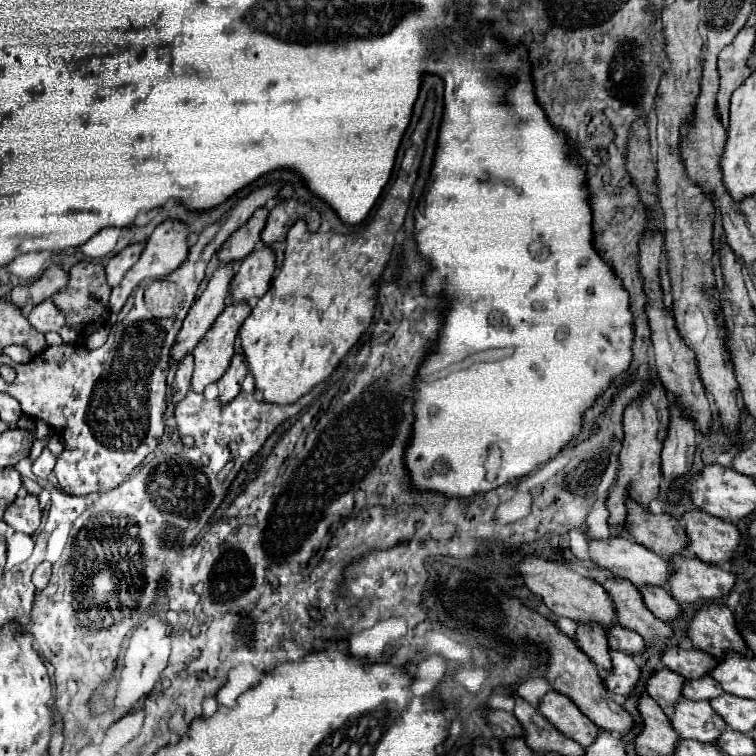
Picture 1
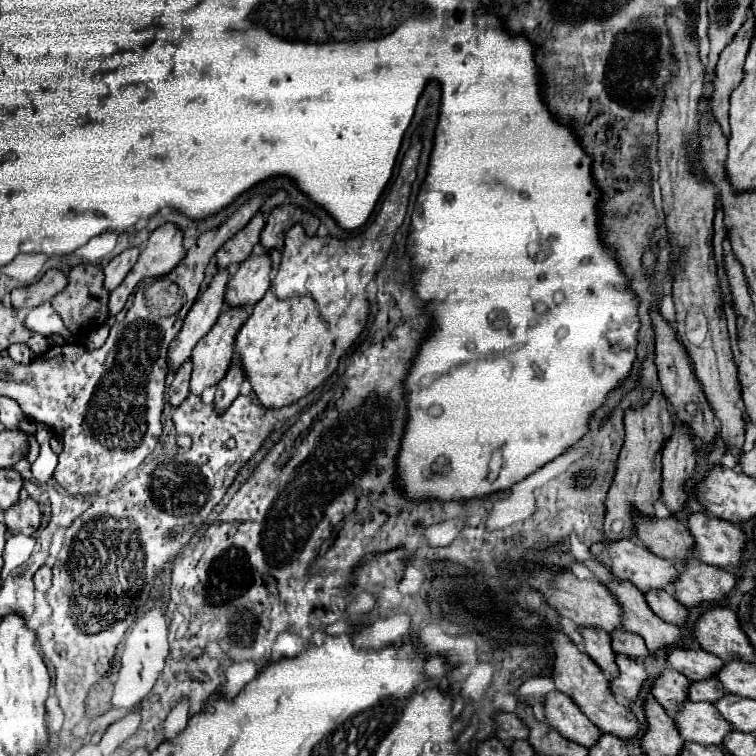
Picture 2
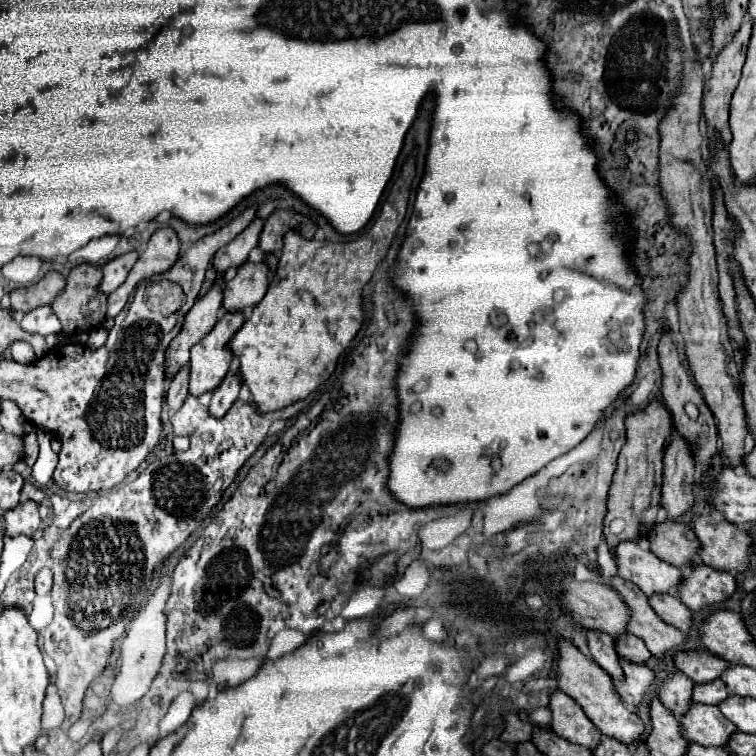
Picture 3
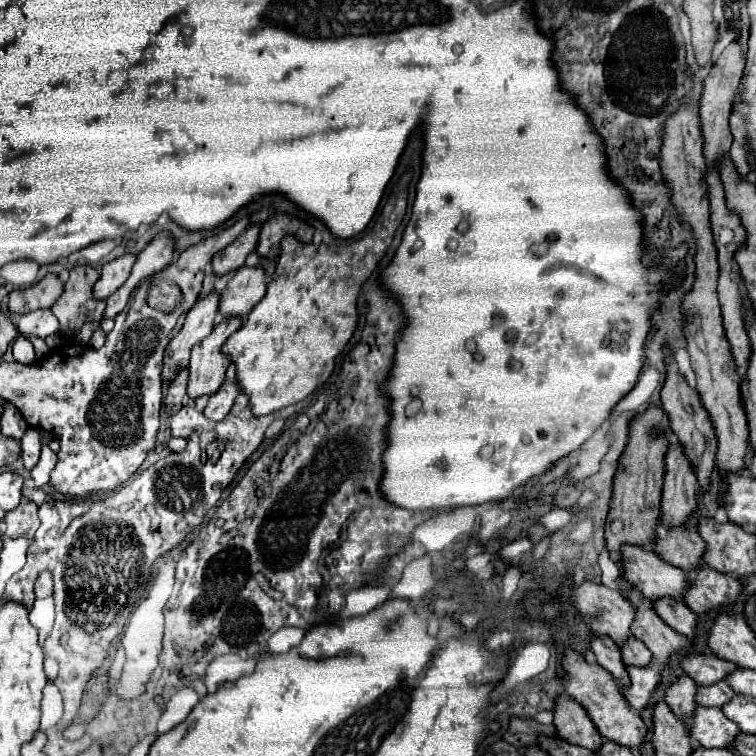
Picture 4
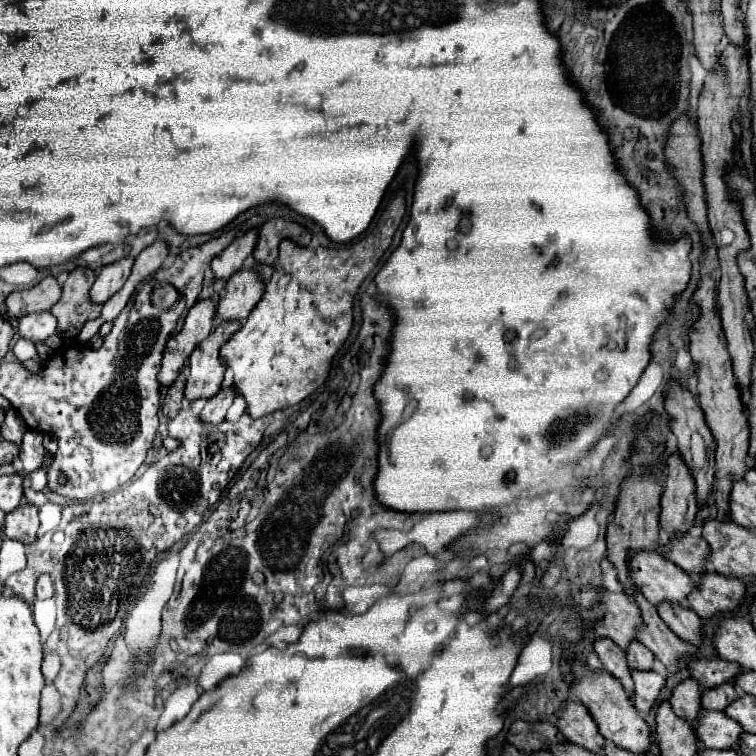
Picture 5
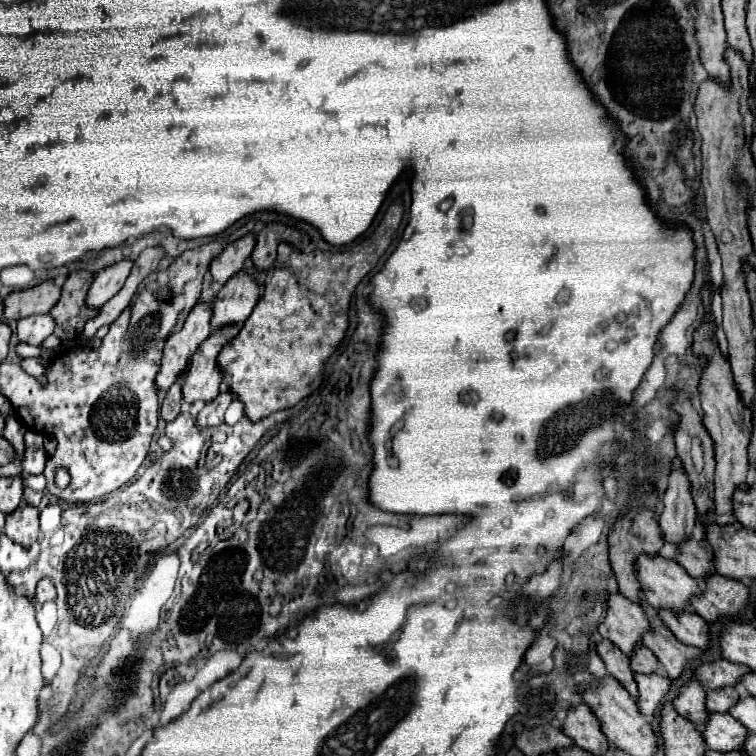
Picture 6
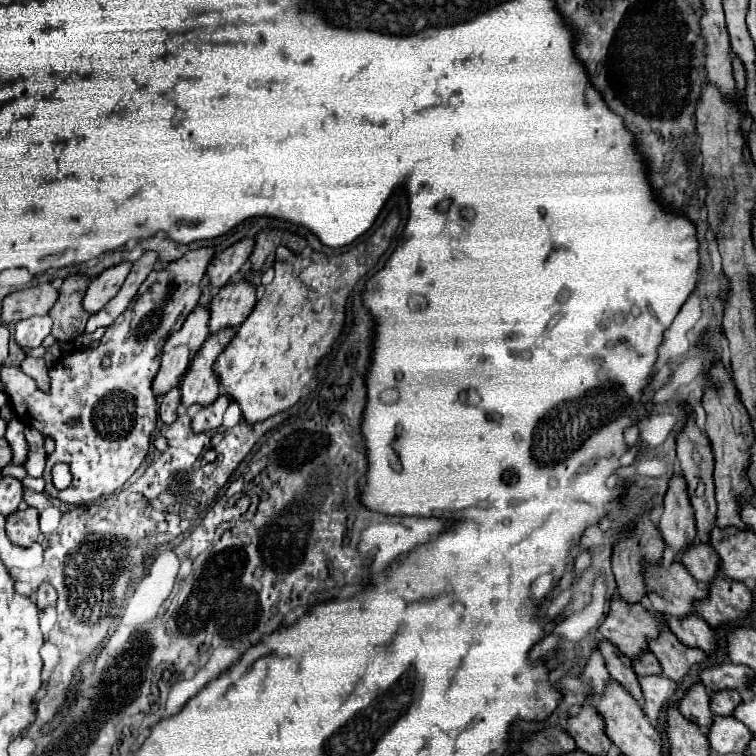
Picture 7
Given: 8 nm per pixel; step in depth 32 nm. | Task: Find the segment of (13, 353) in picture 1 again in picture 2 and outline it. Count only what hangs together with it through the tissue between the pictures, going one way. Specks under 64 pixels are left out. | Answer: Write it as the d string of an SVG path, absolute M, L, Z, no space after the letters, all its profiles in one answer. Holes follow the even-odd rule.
M12 344L7 349L12 360L21 364L29 364L34 359L34 354L26 344Z

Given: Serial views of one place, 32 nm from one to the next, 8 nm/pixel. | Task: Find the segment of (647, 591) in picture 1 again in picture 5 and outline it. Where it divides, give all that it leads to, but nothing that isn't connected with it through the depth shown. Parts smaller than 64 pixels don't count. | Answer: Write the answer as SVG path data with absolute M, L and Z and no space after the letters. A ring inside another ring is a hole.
M658 604L660 618L682 638L692 644L700 644L700 616L682 604Z

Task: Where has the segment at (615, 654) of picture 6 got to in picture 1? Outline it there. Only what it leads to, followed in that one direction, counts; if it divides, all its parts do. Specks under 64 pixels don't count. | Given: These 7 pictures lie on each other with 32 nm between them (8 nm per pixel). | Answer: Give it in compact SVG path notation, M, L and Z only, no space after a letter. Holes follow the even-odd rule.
M576 624L576 644L580 650L600 668L600 672L610 668L610 656L608 656L608 644L606 644L606 632L598 624Z

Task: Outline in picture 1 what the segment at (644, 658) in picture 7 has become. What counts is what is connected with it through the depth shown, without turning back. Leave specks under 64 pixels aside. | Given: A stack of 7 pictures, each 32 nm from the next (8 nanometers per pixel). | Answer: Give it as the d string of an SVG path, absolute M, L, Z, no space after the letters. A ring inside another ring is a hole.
M612 624L612 628L606 628L606 632L608 632L608 646L614 650L636 654L644 648L644 638L640 640L638 632L626 630L620 624Z

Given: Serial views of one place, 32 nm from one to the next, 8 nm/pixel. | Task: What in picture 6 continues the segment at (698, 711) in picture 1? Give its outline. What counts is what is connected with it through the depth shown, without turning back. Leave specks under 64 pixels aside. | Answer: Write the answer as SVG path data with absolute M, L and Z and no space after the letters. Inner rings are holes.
M710 712L702 728L706 746L718 752L742 750L742 742L746 734L748 734L746 728L738 720L732 720L732 716L718 712Z

